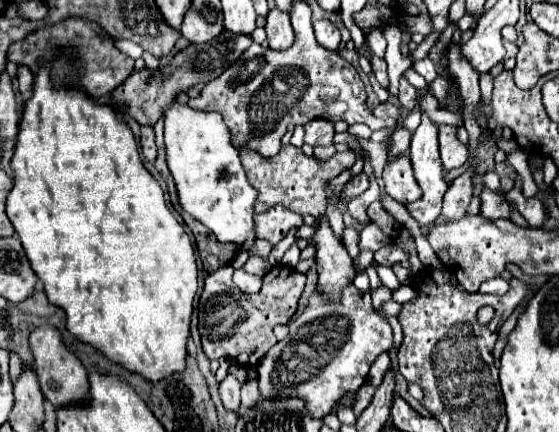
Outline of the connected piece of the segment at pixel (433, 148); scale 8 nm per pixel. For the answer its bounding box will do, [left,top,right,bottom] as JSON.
[406,115,448,231]

